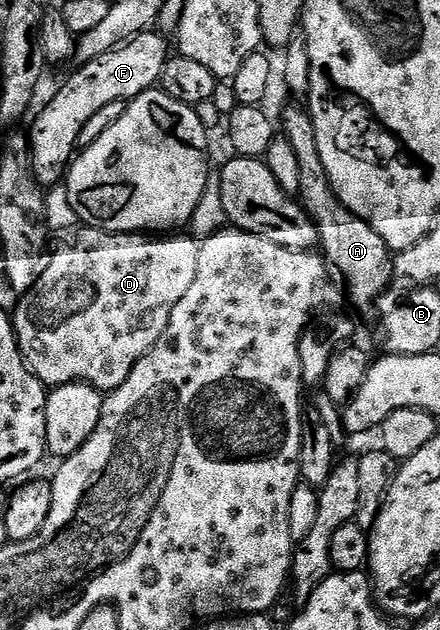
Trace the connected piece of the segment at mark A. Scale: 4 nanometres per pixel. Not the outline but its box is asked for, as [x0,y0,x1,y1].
[281,102,393,312]

